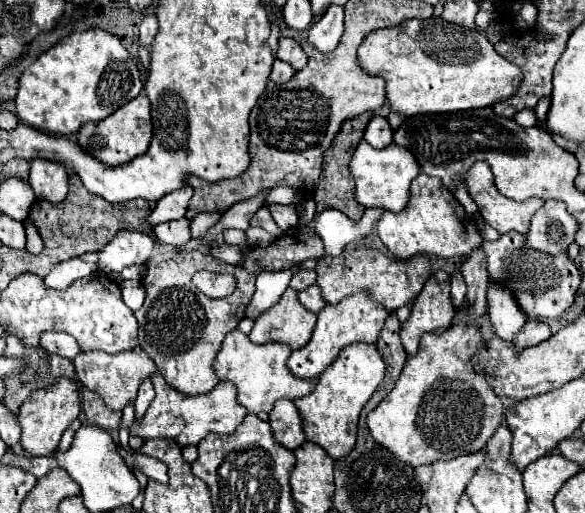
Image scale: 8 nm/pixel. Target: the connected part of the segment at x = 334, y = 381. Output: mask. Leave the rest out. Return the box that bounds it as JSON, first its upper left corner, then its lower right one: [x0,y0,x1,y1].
[295,345,385,459]

